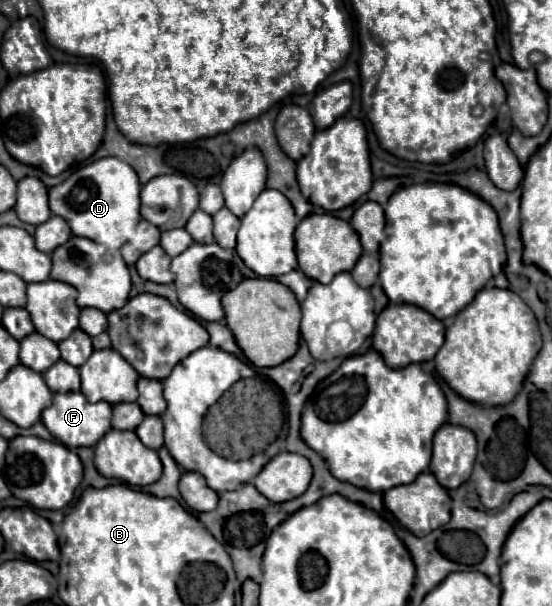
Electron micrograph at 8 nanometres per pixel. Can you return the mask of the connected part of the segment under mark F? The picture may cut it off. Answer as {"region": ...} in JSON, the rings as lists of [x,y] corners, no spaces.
{"region":[[[66,392],[66,394],[54,394],[52,406],[48,406],[42,412],[42,422],[48,428],[48,432],[60,440],[68,448],[80,448],[80,446],[94,446],[104,432],[112,430],[112,406],[108,402],[88,402],[82,392]]]}

